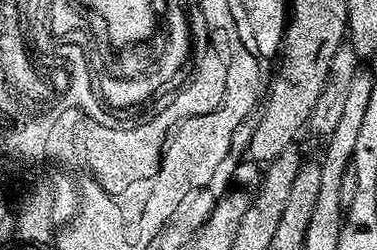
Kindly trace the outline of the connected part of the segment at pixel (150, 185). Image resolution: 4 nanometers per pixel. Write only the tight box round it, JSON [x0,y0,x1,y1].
[122,31,262,232]

